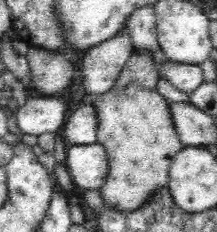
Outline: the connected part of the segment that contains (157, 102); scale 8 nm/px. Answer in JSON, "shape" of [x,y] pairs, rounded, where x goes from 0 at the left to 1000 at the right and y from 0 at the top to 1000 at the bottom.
{"shape":[[[613,228],[553,302],[539,349],[488,401],[438,405],[415,427],[447,509],[447,616],[479,634],[498,668],[502,741],[488,789],[461,832],[479,879],[539,888],[548,901],[608,905],[654,884],[664,853],[733,797],[779,780],[783,711],[797,677],[843,642],[783,444],[728,392],[728,349],[747,336],[737,297],[719,293],[705,254],[677,237]]]}

